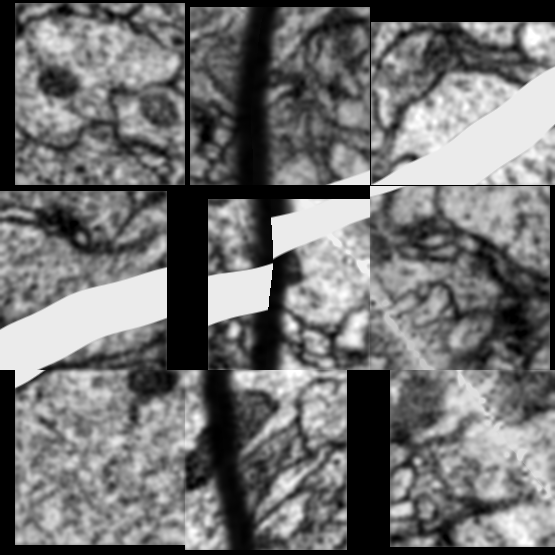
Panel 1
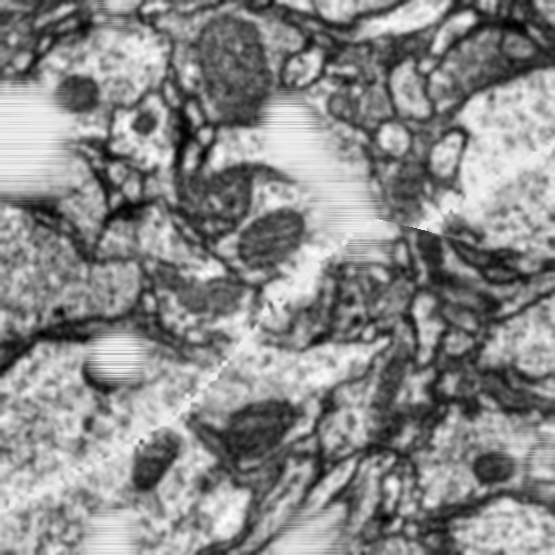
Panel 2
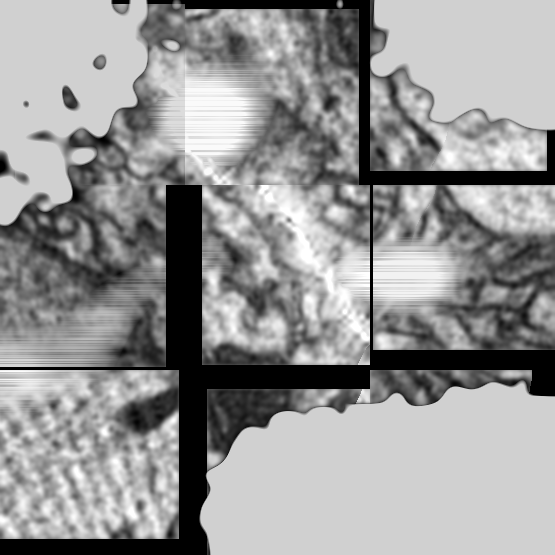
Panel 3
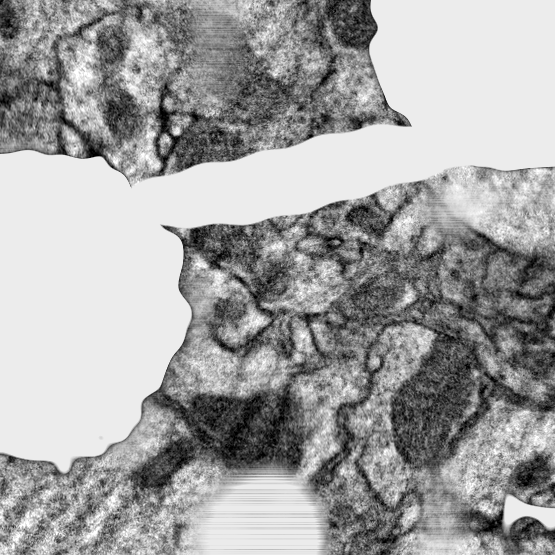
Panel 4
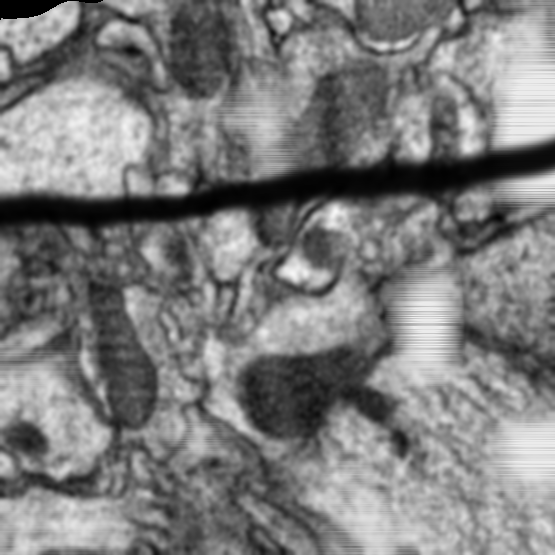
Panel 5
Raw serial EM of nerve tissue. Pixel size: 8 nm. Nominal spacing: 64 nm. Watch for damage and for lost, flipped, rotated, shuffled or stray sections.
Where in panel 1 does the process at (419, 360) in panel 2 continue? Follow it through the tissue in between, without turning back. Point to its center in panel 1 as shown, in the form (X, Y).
(464, 339)

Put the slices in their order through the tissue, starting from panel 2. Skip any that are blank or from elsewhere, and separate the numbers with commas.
2, 1, 5, 4, 3

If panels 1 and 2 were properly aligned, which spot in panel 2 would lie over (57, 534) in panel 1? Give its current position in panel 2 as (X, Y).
(0, 539)

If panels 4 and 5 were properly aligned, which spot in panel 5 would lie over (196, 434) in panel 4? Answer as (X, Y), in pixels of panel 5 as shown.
(364, 386)

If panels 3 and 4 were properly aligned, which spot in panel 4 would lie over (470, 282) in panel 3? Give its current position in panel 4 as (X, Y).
(485, 292)

